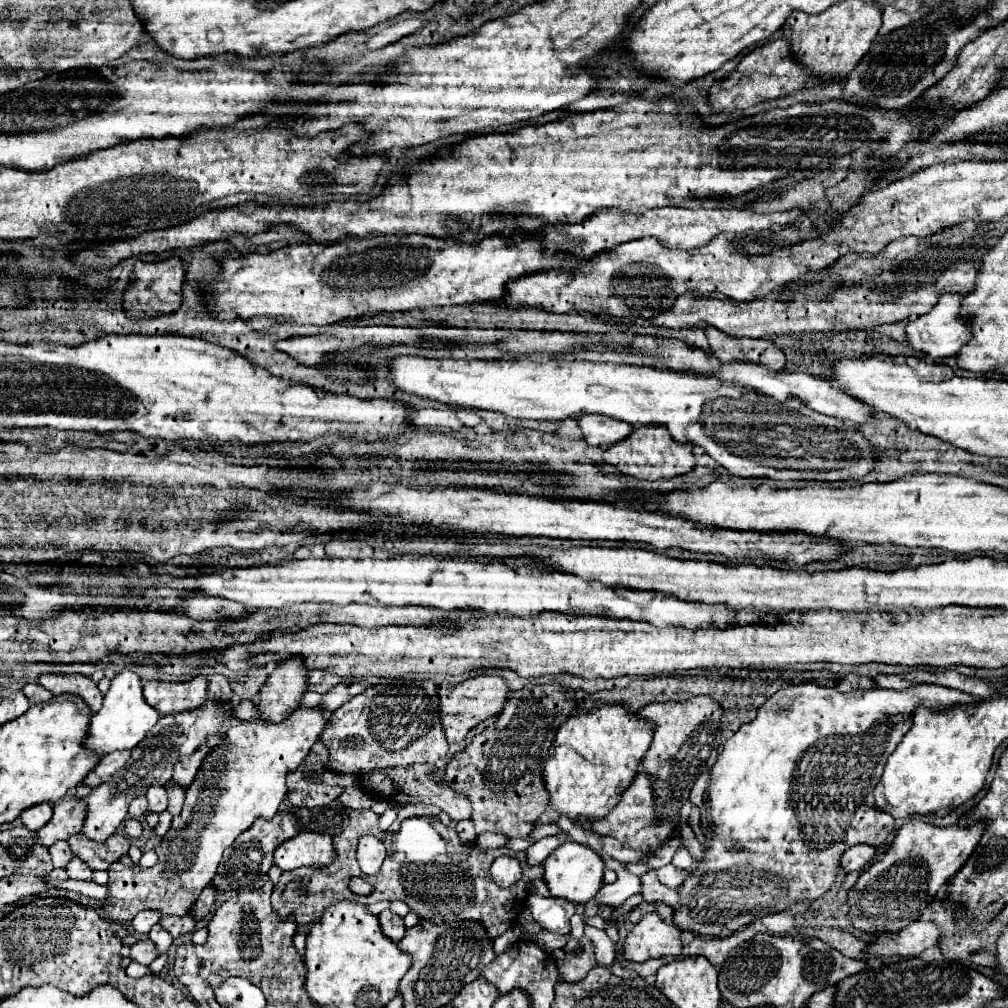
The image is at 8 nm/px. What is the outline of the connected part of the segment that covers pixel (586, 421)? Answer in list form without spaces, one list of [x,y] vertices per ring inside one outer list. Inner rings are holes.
[[[585,414],[577,422],[583,432],[585,444],[589,446],[603,446],[603,444],[619,442],[633,428],[631,424],[625,424],[621,420],[613,420],[609,416],[597,416],[597,414]]]

